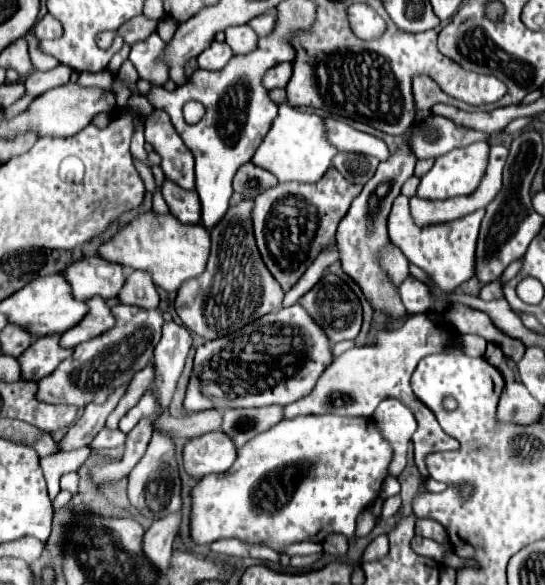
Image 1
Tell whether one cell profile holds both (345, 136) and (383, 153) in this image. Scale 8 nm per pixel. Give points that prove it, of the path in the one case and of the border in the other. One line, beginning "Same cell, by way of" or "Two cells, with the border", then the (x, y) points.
Same cell, by way of (363, 145)

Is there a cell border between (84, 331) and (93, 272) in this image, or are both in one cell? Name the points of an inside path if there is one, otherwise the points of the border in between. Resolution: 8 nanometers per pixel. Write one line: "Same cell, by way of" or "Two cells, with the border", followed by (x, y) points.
Two cells, with the border (87, 302), (89, 299), (95, 298), (96, 296), (103, 296), (106, 300)

